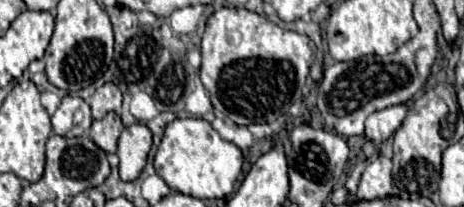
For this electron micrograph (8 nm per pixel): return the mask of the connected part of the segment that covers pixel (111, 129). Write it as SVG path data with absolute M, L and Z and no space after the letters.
M111 113L111 115L105 115L103 119L91 123L89 137L91 137L105 153L115 153L115 151L117 151L117 139L119 139L119 133L121 133L121 131L123 131L121 117L119 117L117 113Z

